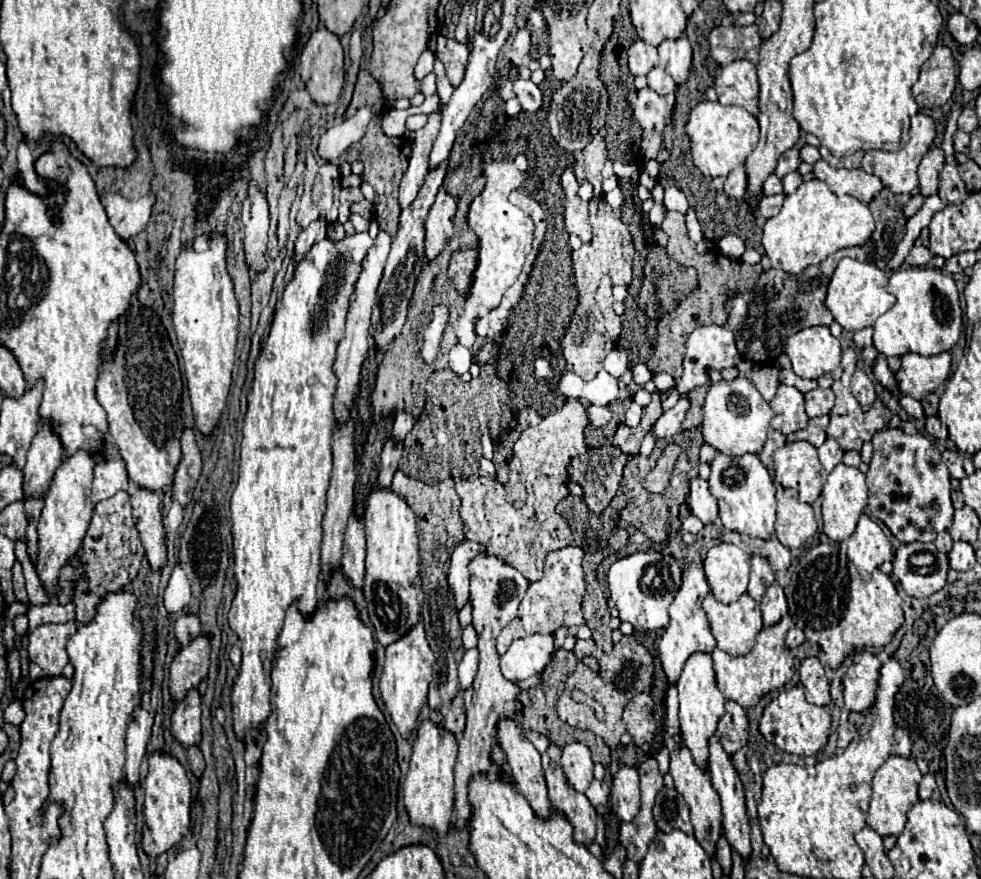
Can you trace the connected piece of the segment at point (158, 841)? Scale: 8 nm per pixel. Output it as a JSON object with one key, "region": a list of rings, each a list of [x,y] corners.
{"region":[[[167,754],[149,756],[149,774],[143,782],[145,792],[141,845],[145,854],[155,860],[159,854],[173,848],[189,830],[189,812],[191,812],[191,784],[185,774],[185,768],[179,760]]]}

